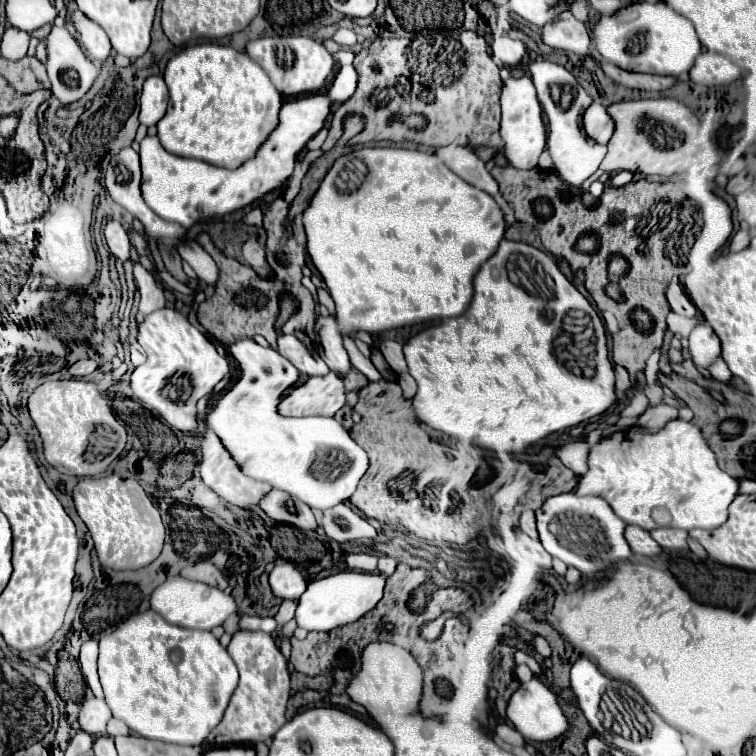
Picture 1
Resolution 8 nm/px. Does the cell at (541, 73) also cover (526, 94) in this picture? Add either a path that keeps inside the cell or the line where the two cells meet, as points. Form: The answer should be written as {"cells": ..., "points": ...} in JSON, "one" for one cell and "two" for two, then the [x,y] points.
{"cells":"two","points":[[529,75],[532,78],[532,81],[534,82],[534,87],[536,88],[541,108],[543,109],[544,121],[546,121],[547,139],[545,149]]}

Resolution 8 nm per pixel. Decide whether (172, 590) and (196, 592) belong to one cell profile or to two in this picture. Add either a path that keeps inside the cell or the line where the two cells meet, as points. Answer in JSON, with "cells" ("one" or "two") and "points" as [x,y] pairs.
{"cells":"one","points":[[184,594]]}

